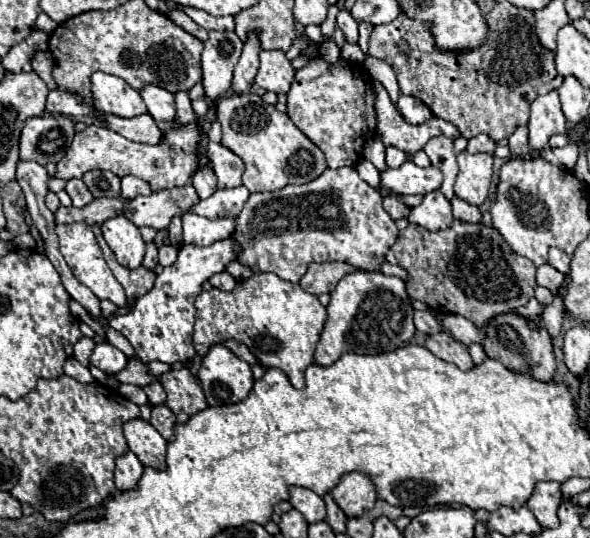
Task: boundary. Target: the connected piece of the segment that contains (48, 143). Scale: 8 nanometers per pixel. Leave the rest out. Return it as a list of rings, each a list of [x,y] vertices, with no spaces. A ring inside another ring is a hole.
[[[63,115],[27,119],[19,139],[19,159],[37,161],[43,167],[47,163],[59,163],[69,149],[73,135],[73,121]]]

